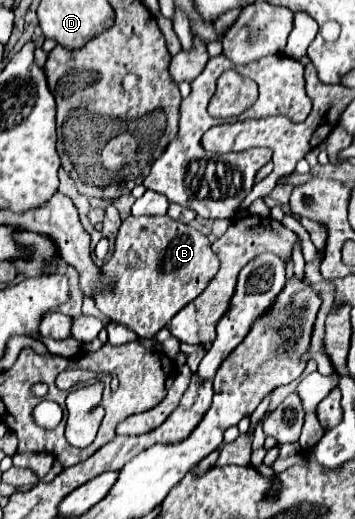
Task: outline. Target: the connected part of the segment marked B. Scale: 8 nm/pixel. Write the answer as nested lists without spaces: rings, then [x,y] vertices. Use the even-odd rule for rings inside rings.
[[[129,216],[123,220],[113,258],[103,266],[107,276],[115,278],[115,290],[95,296],[97,308],[111,318],[111,322],[123,324],[141,338],[151,338],[169,320],[189,304],[211,276],[219,270],[219,260],[211,250],[209,238],[169,216]]]

